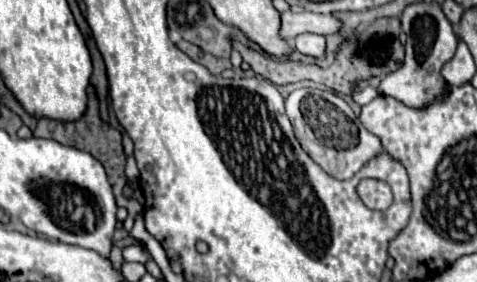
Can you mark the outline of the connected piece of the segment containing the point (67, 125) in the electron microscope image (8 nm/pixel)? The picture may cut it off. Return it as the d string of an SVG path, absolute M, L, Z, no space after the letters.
M88 85L88 107L86 107L86 113L80 119L76 119L76 121L54 121L54 119L42 117L42 119L38 119L38 127L34 129L34 137L54 139L54 141L58 141L62 145L88 151L92 157L96 157L104 165L106 175L108 175L108 181L114 187L114 195L118 199L124 199L122 197L122 189L126 185L126 175L124 175L126 155L124 155L124 149L122 149L122 137L120 137L120 131L118 129L114 129L110 123L106 123L106 121L100 119L98 107L100 107L98 95L96 95L94 87Z

